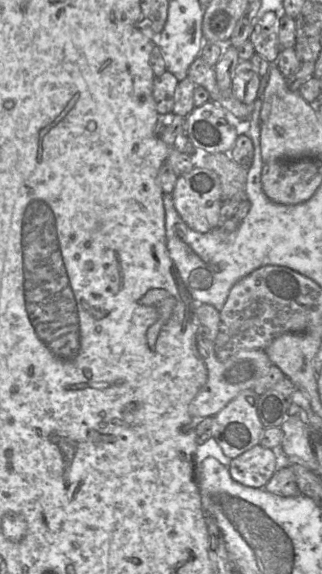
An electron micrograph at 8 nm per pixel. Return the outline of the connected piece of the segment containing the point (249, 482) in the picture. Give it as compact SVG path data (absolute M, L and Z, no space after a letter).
M260 444L231 460L230 476L236 482L251 488L263 489L278 468L288 466L287 457Z

